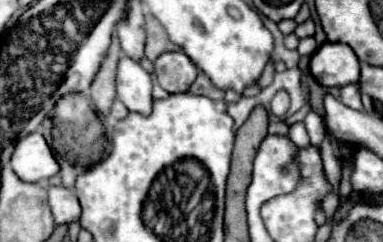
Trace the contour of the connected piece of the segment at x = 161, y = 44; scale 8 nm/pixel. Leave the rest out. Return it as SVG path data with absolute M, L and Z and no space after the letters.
M147 16L147 22L145 22L145 30L147 30L147 44L145 44L145 56L149 60L157 60L161 54L165 52L181 52L179 46L175 46L165 28L153 18L153 16Z

